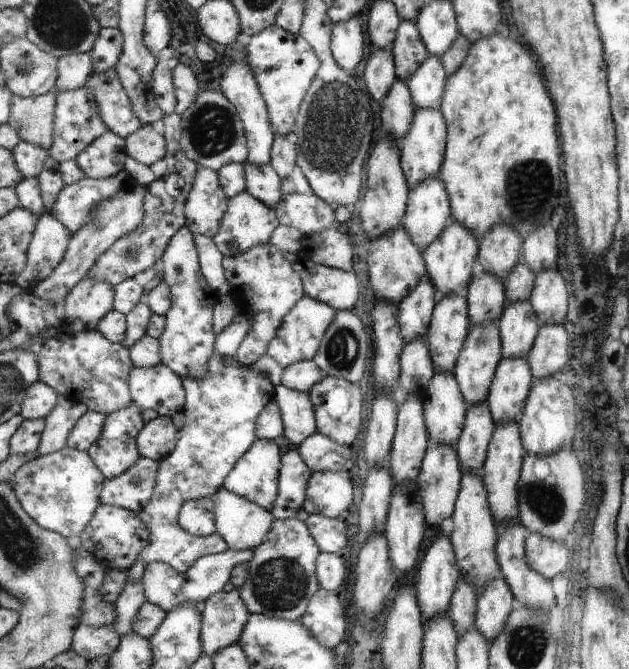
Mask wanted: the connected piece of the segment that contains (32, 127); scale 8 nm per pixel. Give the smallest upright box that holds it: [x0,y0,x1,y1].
[11,91,56,151]

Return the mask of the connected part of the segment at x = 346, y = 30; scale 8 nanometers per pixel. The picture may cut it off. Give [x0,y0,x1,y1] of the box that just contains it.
[331,15,364,72]

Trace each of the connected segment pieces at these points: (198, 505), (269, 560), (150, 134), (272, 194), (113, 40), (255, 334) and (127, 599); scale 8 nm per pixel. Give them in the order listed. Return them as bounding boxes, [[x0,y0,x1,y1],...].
[[181,497,219,537],[238,518,321,621],[127,124,168,167],[245,161,282,210],[92,28,125,73],[224,244,306,367],[114,578,149,636]]

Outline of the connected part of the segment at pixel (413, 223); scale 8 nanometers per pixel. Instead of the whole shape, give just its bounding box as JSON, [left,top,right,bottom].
[403,177,452,247]

